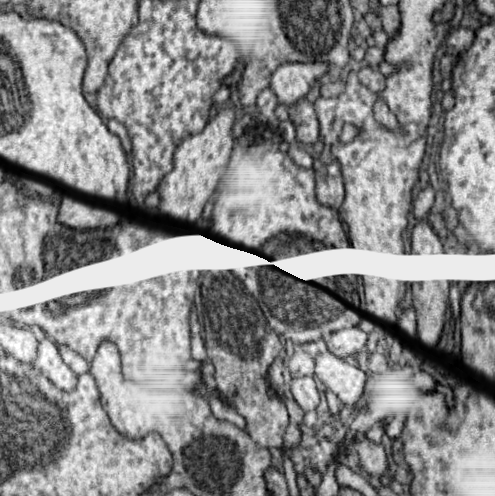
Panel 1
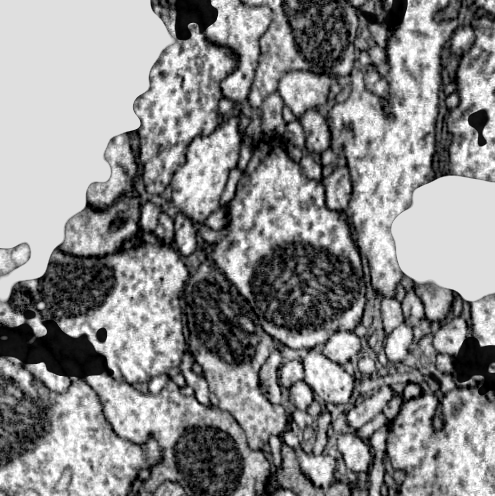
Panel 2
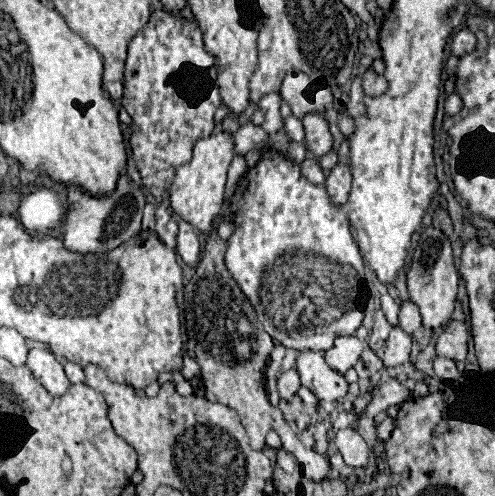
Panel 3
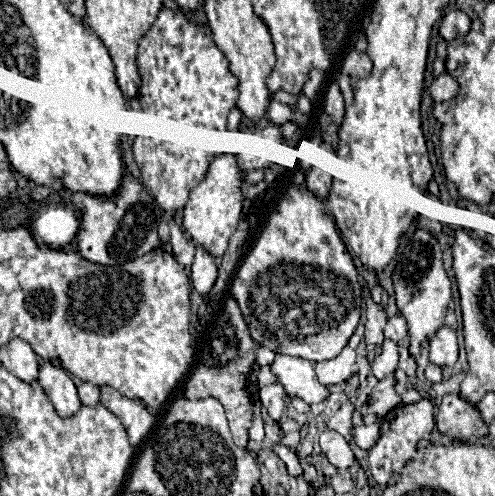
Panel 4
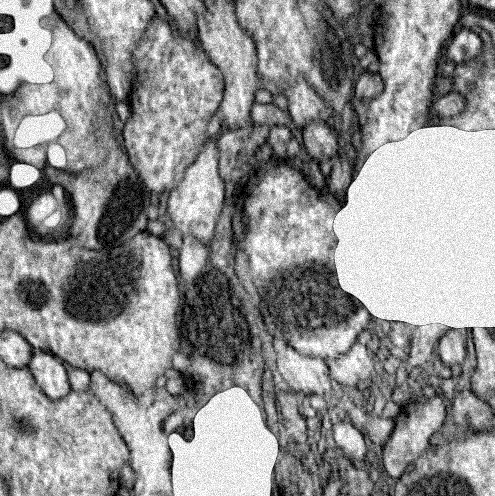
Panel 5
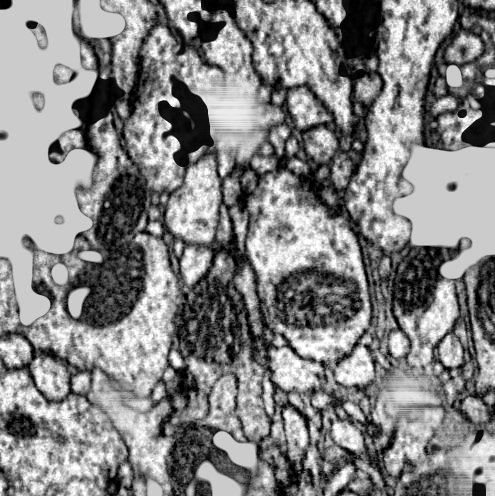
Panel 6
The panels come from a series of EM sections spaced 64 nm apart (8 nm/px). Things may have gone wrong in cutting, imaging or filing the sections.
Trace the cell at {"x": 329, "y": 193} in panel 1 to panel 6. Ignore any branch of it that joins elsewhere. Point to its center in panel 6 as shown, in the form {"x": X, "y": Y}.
{"x": 343, "y": 169}

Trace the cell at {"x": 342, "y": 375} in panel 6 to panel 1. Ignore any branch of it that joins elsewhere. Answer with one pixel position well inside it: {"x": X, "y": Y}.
{"x": 345, "y": 343}

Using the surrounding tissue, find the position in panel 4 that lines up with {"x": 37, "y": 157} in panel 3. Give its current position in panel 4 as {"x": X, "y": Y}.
{"x": 44, "y": 172}

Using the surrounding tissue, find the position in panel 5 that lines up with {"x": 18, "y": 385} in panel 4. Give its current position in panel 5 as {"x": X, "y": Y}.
{"x": 9, "y": 369}

